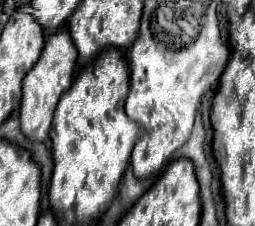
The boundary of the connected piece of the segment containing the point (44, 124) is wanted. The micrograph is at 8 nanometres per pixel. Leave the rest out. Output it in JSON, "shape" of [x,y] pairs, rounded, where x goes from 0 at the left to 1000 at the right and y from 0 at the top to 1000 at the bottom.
{"shape":[[[231,119],[169,208],[169,252],[137,279],[137,305],[106,323],[90,358],[90,438],[82,438],[82,588],[122,624],[176,624],[192,606],[192,562],[208,535],[216,473],[231,429],[278,385],[286,323],[302,279],[302,217],[263,119]]]}

